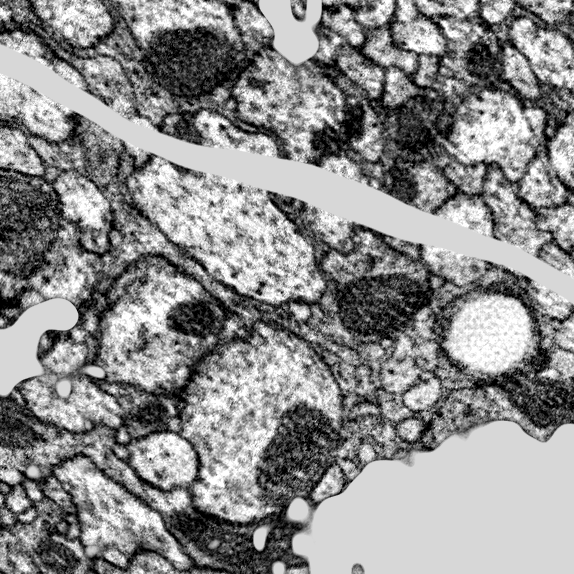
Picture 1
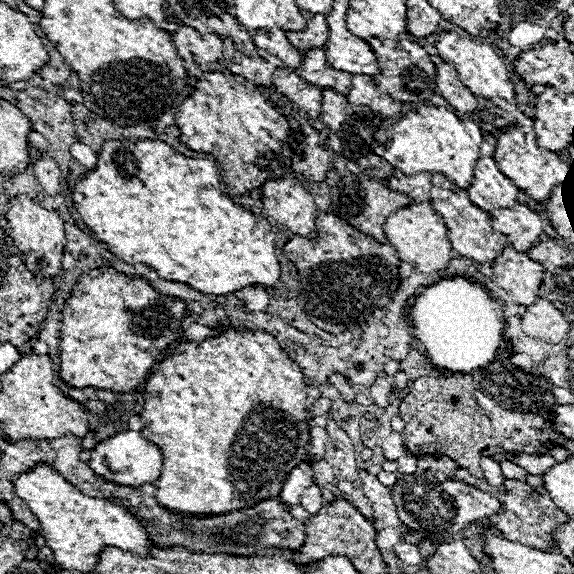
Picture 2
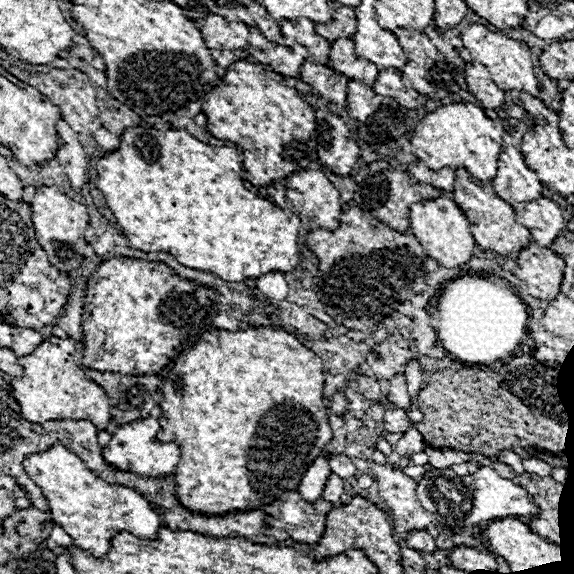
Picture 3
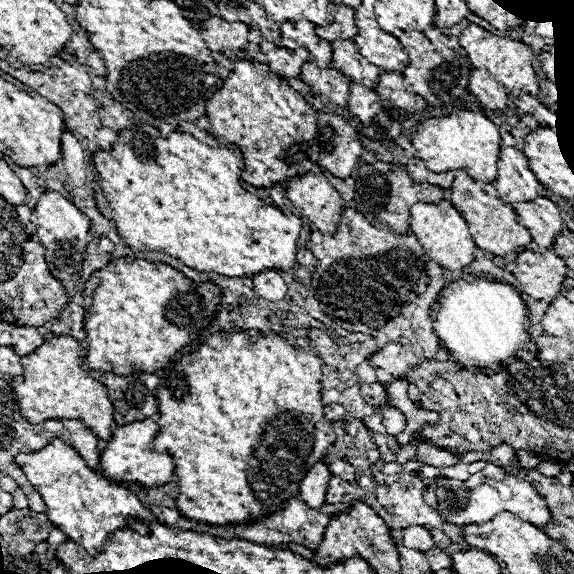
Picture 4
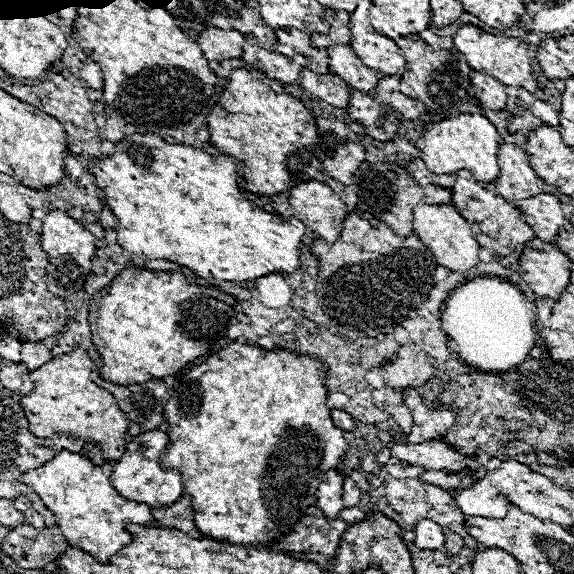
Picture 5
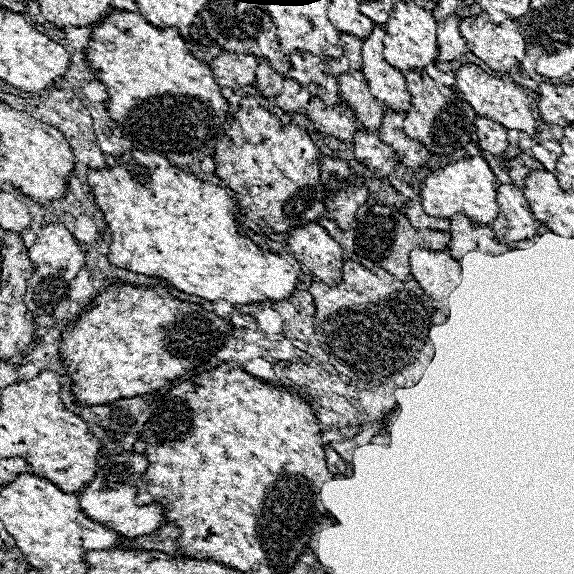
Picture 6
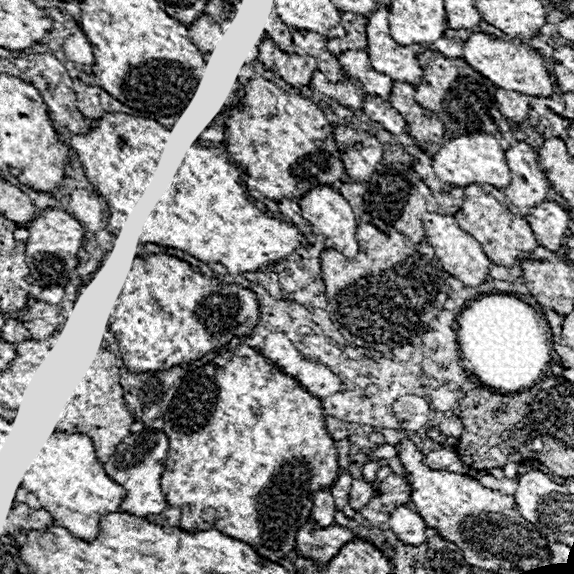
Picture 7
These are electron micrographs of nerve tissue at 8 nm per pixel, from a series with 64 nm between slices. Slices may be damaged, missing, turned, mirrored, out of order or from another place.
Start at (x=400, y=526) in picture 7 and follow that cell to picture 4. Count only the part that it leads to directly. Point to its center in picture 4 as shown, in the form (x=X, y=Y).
(x=415, y=537)

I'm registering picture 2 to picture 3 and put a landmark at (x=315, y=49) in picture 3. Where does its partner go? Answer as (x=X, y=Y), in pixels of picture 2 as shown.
(x=289, y=60)

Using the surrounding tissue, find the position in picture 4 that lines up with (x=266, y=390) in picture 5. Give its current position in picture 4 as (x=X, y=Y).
(x=257, y=383)

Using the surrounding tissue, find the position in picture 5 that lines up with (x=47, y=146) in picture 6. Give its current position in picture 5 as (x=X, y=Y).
(x=44, y=135)

